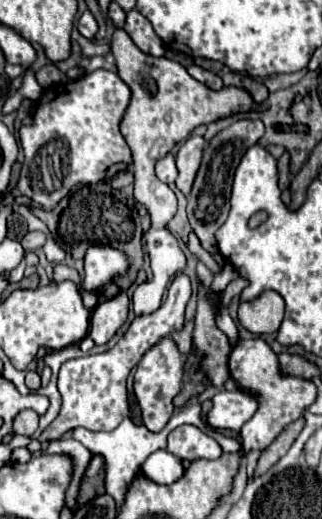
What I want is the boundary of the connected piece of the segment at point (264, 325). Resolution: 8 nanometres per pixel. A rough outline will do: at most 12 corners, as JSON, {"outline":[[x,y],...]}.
{"outline":[[263,291],[239,305],[239,323],[255,335],[281,327],[283,297]]}

